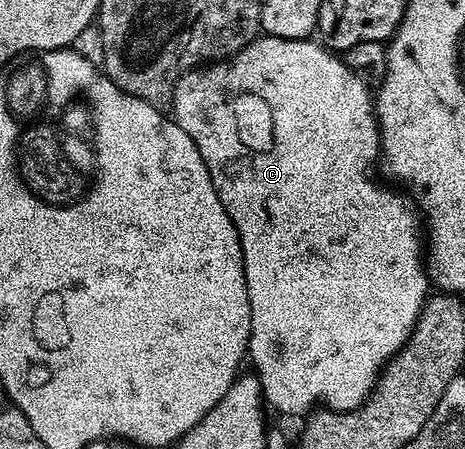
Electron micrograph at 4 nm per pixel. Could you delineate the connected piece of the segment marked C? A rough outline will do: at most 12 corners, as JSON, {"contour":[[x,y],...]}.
{"contour":[[258,35],[172,120],[268,408],[373,394],[431,293],[371,85]]}

